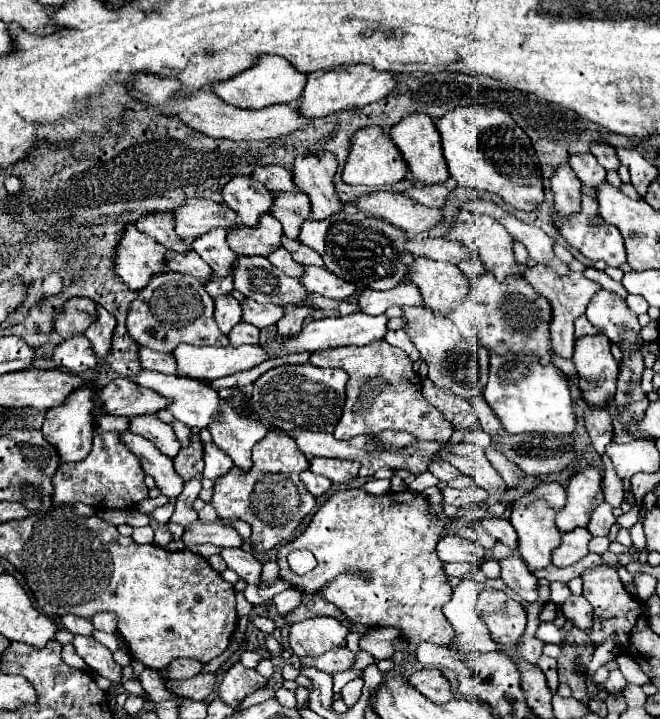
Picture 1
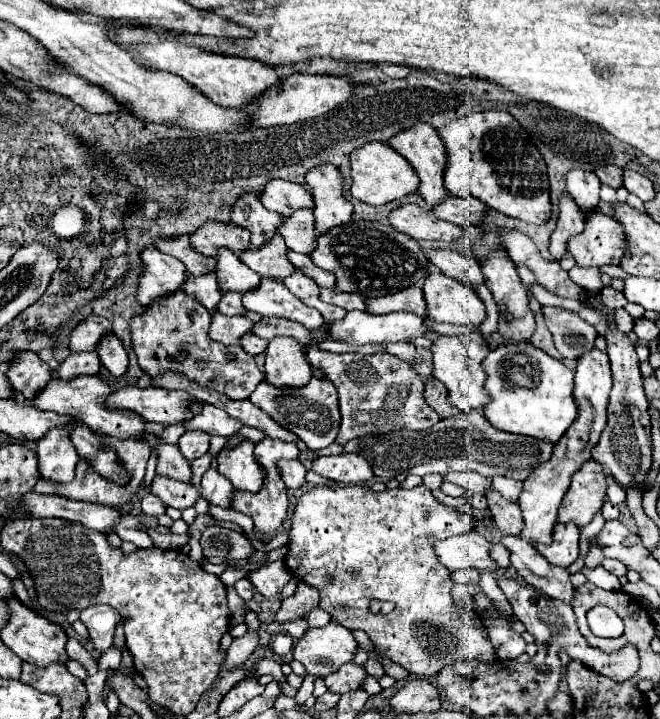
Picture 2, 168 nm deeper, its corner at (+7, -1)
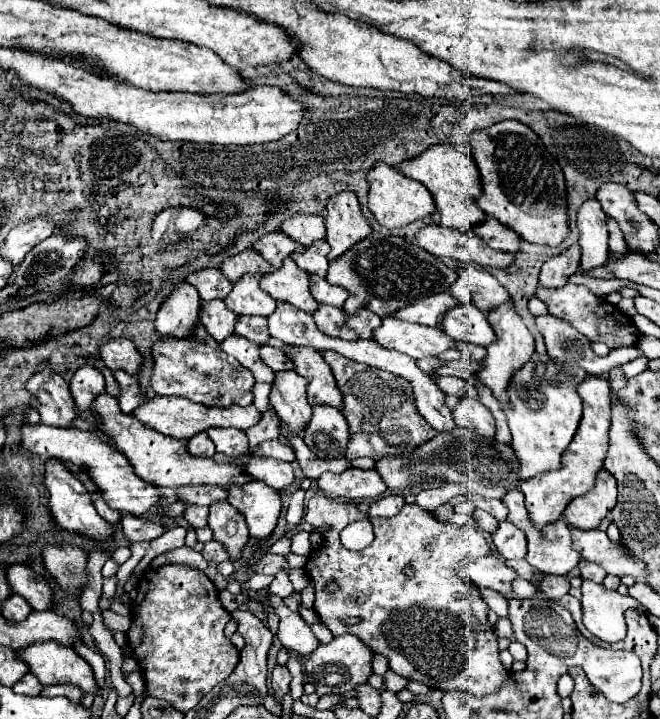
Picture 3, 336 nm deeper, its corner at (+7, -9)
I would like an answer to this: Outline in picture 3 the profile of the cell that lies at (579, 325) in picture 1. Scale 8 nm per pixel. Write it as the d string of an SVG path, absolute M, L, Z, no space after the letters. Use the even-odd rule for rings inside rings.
M553 315L537 317L537 329L541 331L541 335L545 339L545 347L547 347L549 357L559 359L559 361L569 363L569 365L579 365L579 367L583 367L591 375L605 375L605 373L611 371L611 367L615 367L619 363L623 365L623 363L627 363L627 361L637 359L639 355L643 355L639 347L623 347L621 351L611 351L607 357L597 357L593 353L593 349L591 349L591 341L585 335L581 335L575 327L571 327L569 323L563 323L561 319L557 319Z

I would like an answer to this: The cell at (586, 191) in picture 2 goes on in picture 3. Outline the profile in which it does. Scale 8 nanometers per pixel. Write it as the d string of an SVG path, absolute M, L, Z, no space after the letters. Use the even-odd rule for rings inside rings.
M589 199L579 207L579 231L581 231L581 269L591 271L603 267L609 255L609 231L607 215L603 213L597 199Z

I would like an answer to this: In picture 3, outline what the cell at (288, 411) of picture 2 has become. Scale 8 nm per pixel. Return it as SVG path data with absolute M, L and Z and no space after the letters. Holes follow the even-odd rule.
M329 405L313 407L313 419L303 433L303 441L319 459L343 457L349 443L349 427L343 413Z

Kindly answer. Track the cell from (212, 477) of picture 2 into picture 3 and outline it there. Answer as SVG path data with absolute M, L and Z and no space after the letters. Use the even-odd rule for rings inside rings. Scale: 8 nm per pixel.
M219 501L211 505L209 527L213 531L213 539L219 541L229 553L231 561L241 559L241 551L249 541L249 531L243 515L235 511L227 501Z

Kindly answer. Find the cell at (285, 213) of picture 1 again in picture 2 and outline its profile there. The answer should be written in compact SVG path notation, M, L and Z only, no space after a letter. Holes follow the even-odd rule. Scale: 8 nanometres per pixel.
M299 209L295 215L289 215L283 219L277 231L285 243L287 249L309 255L315 249L315 225L313 225L313 211L311 209Z

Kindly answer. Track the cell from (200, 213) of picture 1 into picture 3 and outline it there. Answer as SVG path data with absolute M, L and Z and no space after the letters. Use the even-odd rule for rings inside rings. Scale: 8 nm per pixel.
M247 249L235 257L225 259L225 263L221 265L221 273L231 281L239 281L243 275L255 275L255 277L263 277L267 273L271 273L273 267L259 257L259 253L255 249Z

